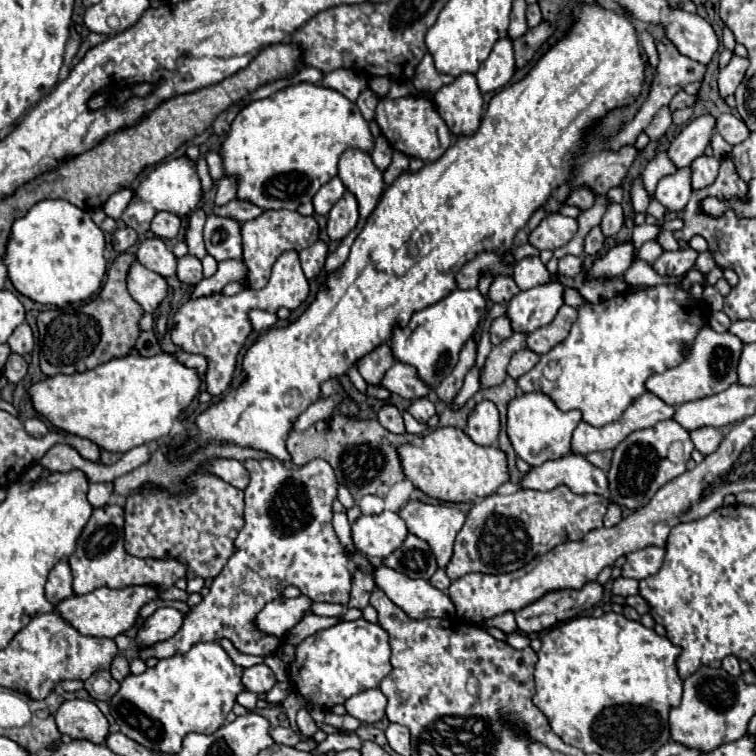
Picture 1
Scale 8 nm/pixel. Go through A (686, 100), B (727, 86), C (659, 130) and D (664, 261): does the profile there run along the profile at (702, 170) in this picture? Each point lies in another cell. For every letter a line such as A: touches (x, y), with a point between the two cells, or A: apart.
A: apart
B: apart
C: apart
D: apart

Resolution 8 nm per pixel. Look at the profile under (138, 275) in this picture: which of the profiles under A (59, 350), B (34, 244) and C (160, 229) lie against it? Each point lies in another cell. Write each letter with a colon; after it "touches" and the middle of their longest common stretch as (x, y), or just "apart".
A: touches (128, 289)
B: apart
C: apart

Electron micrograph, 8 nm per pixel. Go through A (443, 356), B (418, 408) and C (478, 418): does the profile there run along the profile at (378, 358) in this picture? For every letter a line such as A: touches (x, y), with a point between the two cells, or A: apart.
A: touches (392, 351)
B: apart
C: apart

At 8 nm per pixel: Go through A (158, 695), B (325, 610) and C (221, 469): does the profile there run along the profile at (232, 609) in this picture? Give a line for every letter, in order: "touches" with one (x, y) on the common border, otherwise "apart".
A: touches (188, 649)
B: touches (335, 603)
C: touches (249, 474)

